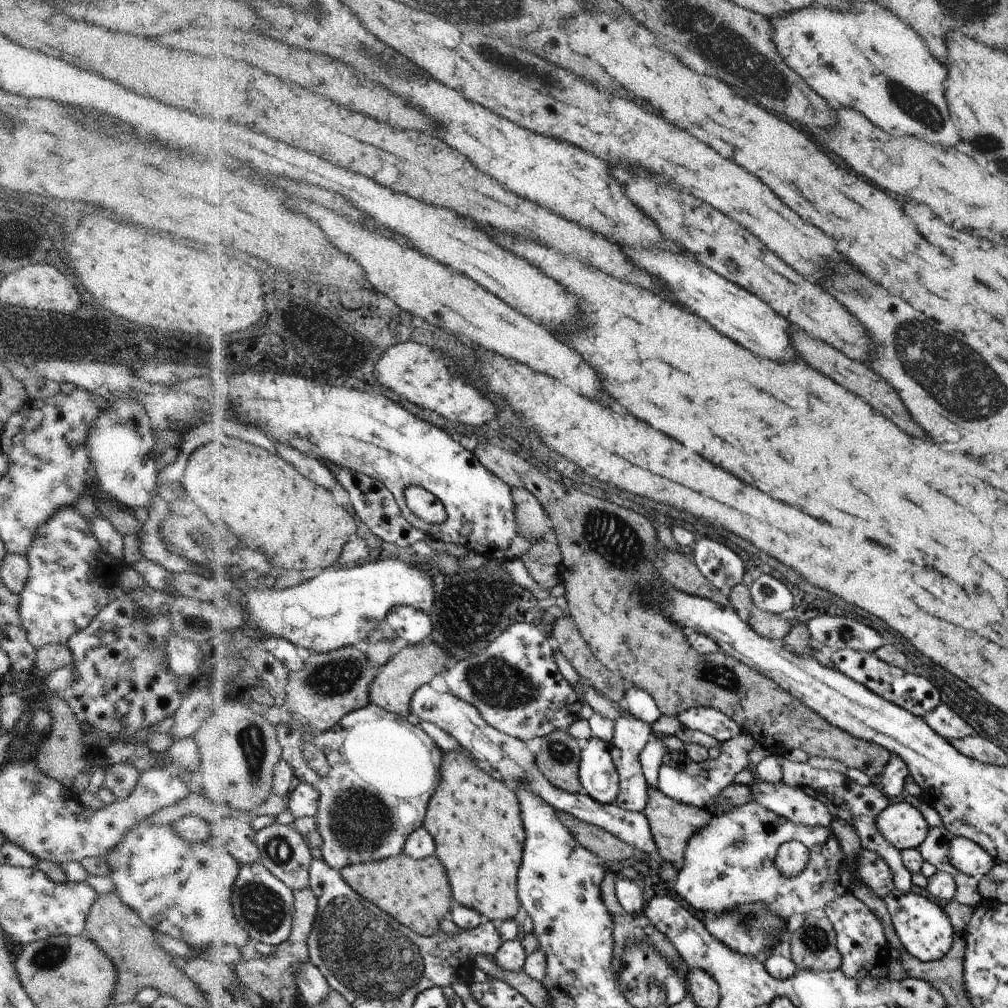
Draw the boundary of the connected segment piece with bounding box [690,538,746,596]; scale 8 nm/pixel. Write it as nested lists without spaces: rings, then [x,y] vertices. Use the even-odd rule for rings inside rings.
[[[700,538],[690,553],[704,578],[712,581],[727,596],[736,584],[742,582],[742,576],[746,572],[742,560],[724,544],[710,538]]]

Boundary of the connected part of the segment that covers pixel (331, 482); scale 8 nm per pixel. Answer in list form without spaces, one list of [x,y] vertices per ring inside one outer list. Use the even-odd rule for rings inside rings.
[[[276,442],[276,444],[278,444],[278,455],[290,461],[290,464],[296,466],[302,474],[330,490],[334,485],[342,487],[342,484],[338,482],[338,478],[334,476],[334,472],[330,470],[330,466],[324,461],[315,456],[310,456],[310,454],[298,450],[298,448],[292,448],[288,444],[280,444],[280,442]]]

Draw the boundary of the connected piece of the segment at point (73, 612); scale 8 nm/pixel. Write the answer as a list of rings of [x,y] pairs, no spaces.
[[[74,506],[60,508],[46,524],[42,524],[42,528],[38,528],[38,536],[34,536],[34,544],[30,546],[30,552],[26,556],[30,572],[28,582],[20,594],[20,616],[26,628],[28,642],[35,649],[49,644],[65,645],[71,636],[84,630],[111,601],[108,598],[108,588],[117,585],[125,569],[123,564],[112,562],[110,554],[106,554],[106,550],[92,534],[91,525]]]

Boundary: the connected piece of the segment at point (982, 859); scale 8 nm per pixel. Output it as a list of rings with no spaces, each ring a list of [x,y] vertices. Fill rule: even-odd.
[[[954,837],[948,846],[952,866],[972,878],[980,879],[989,874],[995,860],[976,842],[964,837]]]

